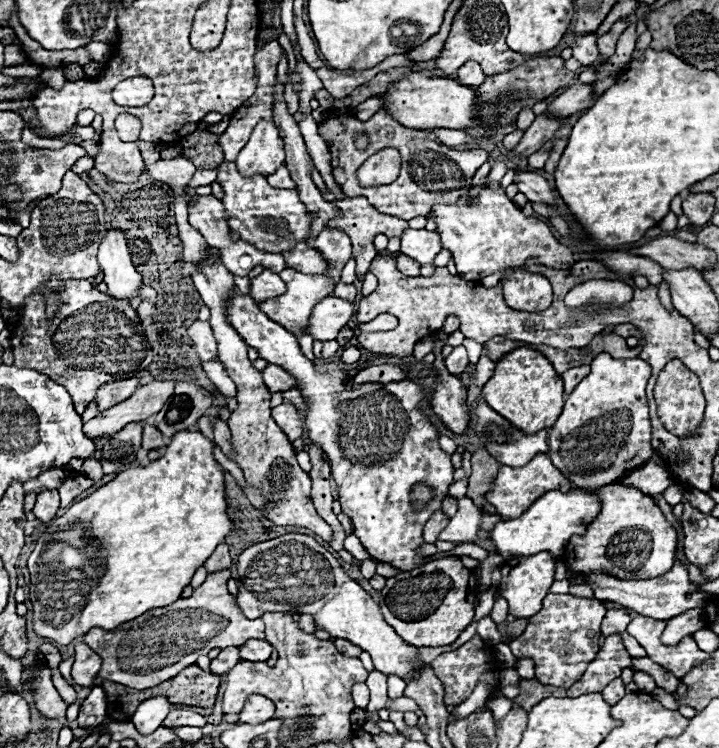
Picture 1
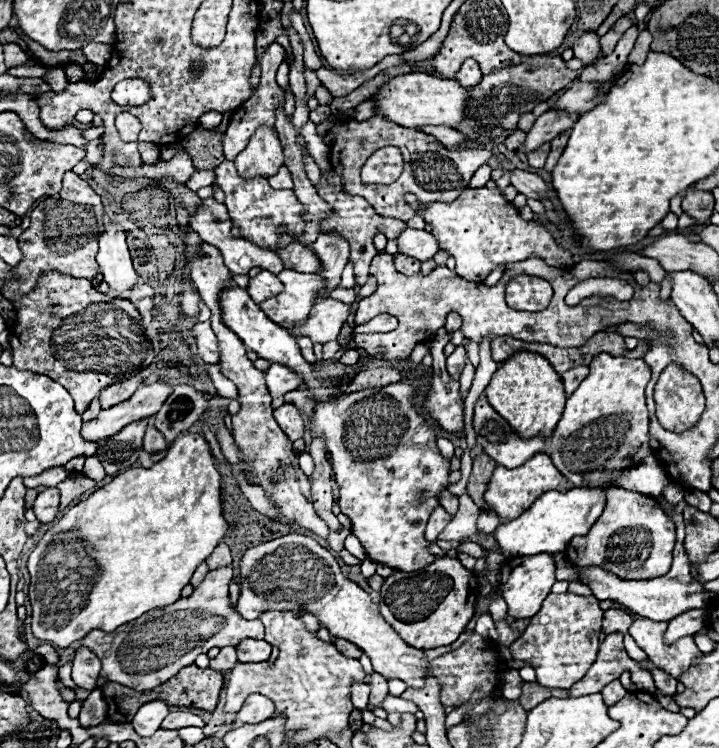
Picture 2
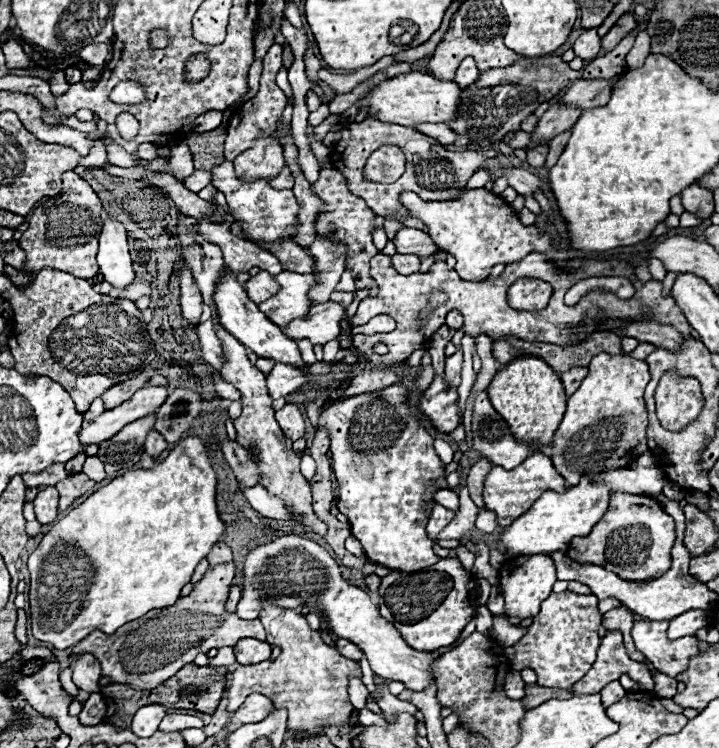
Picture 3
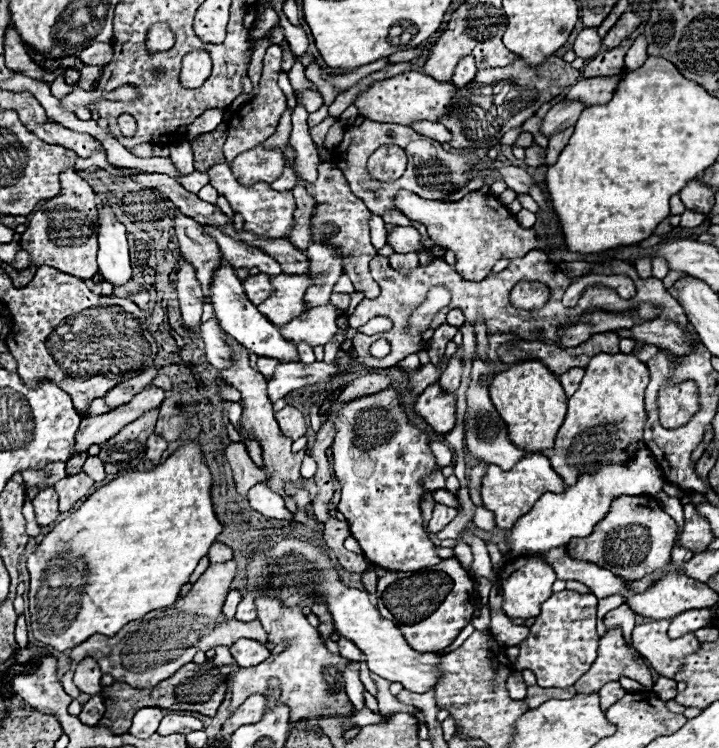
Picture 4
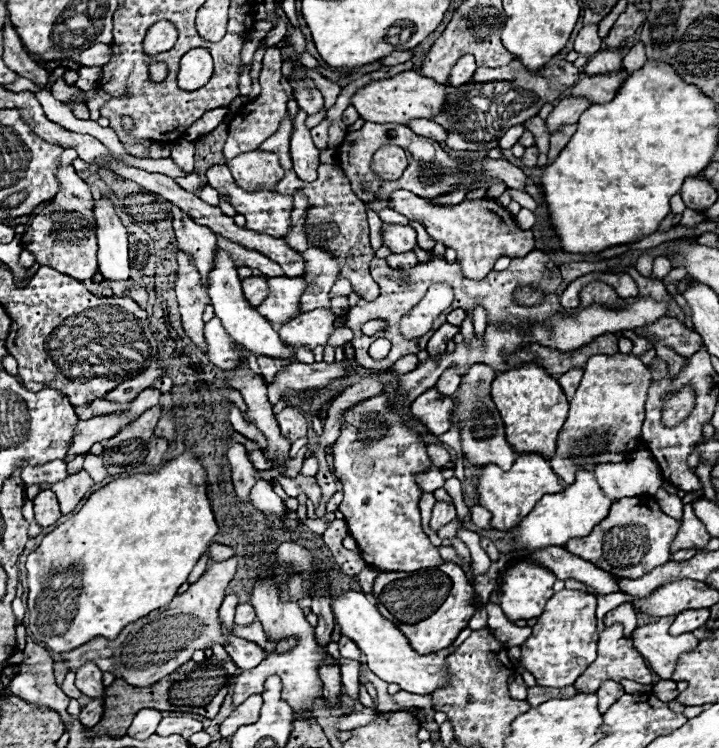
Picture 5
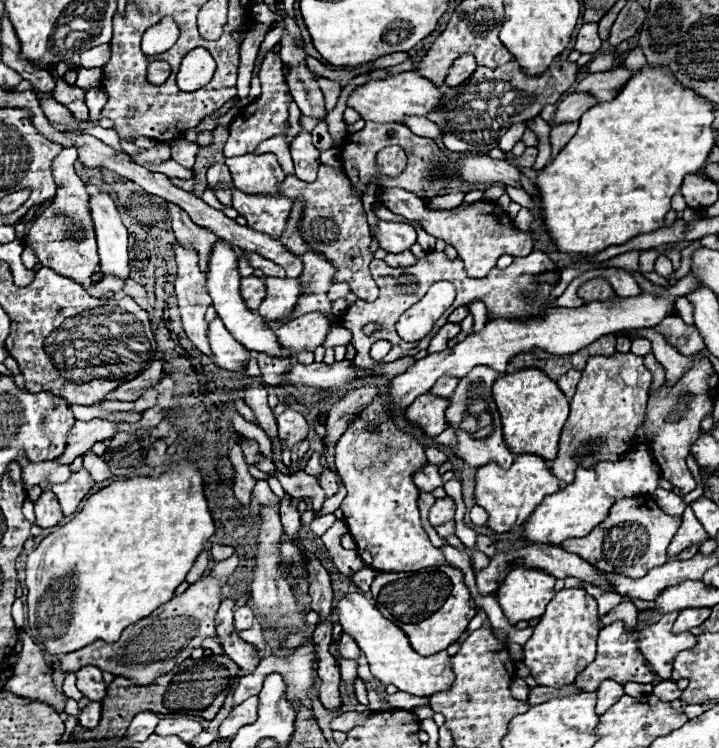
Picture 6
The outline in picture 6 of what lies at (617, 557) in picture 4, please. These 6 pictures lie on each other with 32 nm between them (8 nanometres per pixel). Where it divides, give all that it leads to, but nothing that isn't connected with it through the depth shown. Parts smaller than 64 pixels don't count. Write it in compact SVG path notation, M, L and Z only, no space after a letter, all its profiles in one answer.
M650 496L624 498L612 506L608 518L600 526L596 526L588 536L570 538L562 542L560 548L570 554L578 554L582 560L590 562L598 570L626 574L630 578L642 578L646 570L652 570L654 566L662 566L662 562L668 562L666 550L670 540L678 532L680 524L682 516L664 514Z

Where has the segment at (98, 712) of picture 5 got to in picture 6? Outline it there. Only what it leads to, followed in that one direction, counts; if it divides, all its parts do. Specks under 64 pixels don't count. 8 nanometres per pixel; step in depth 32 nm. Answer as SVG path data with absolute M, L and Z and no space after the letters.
M90 702L90 704L82 710L82 714L78 716L78 722L80 722L80 726L84 726L86 730L94 730L94 728L98 726L98 722L100 722L100 704L98 704L98 702Z

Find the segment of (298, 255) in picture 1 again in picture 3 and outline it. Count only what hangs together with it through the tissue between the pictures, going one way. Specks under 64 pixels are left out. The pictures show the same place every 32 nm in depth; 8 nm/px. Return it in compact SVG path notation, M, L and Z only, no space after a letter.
M274 242L270 246L262 246L264 250L270 250L270 254L278 256L278 260L282 262L282 268L286 272L314 272L314 260L308 254L308 250L300 248L294 242Z

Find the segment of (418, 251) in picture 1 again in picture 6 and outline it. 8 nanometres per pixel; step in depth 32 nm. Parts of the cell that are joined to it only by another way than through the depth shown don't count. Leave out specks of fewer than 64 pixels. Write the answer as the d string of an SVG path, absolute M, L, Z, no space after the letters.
M378 220L376 228L370 228L370 232L378 240L378 246L386 252L408 250L416 242L416 230L404 222Z

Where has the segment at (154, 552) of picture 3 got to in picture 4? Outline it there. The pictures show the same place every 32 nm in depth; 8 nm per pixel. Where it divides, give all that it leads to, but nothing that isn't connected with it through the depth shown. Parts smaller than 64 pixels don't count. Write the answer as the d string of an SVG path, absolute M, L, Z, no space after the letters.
M188 442L180 450L176 450L166 462L158 464L154 470L150 470L150 472L128 472L126 476L120 476L120 478L112 480L110 484L98 488L78 510L72 510L66 520L56 524L54 530L44 536L44 540L40 542L36 552L32 552L28 556L28 562L26 562L28 572L30 572L30 630L32 630L34 638L48 644L48 648L52 648L56 652L64 652L64 650L72 650L74 646L86 642L86 638L90 638L92 634L104 634L104 636L112 638L128 622L138 620L152 610L172 606L174 598L180 596L180 588L188 582L190 574L194 572L198 560L208 554L208 548L214 544L216 536L222 532L222 526L216 520L216 514L214 514L214 508L212 508L210 486L212 486L212 476L210 476L208 466L204 464L204 456L202 456L196 442Z

